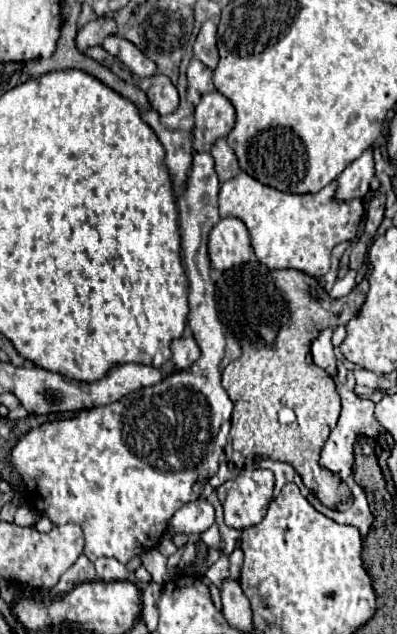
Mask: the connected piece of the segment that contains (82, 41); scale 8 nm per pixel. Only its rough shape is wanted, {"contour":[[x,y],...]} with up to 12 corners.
{"contour":[[114,19],[86,23],[76,35],[76,47],[84,53],[100,47],[108,35],[116,33]]}

